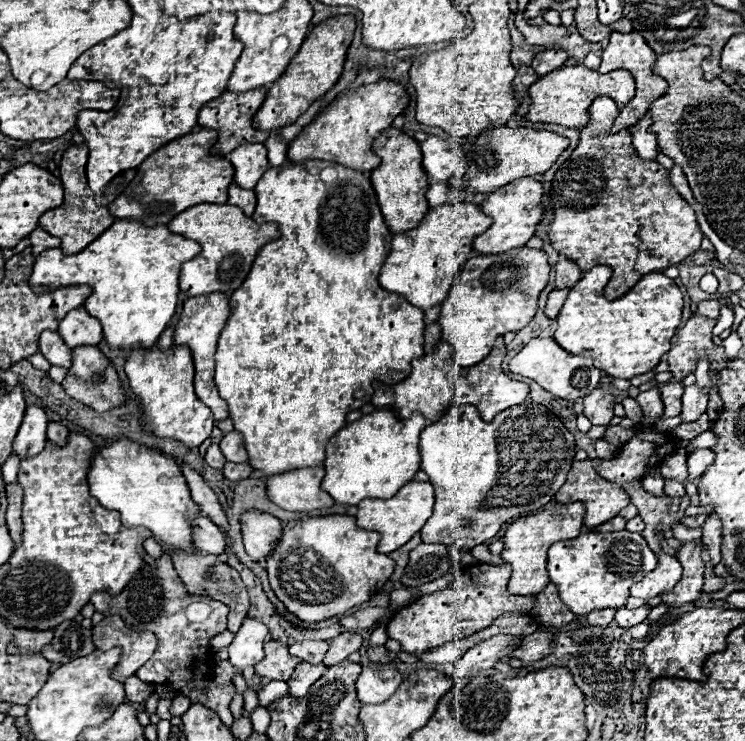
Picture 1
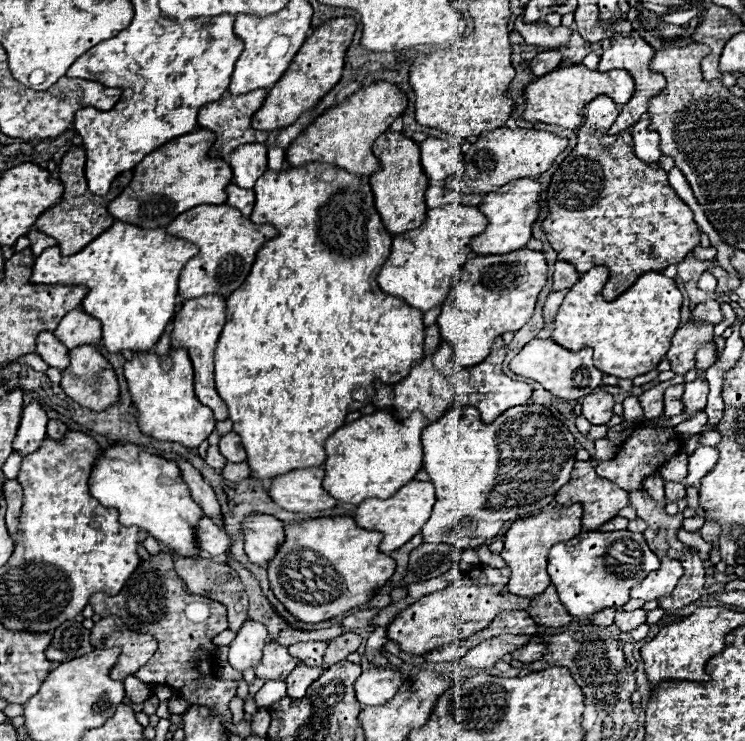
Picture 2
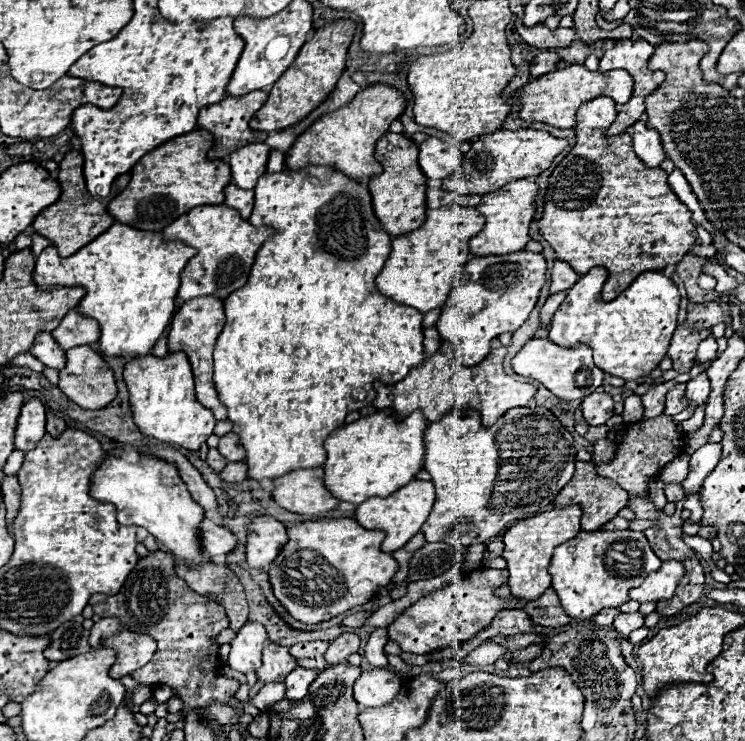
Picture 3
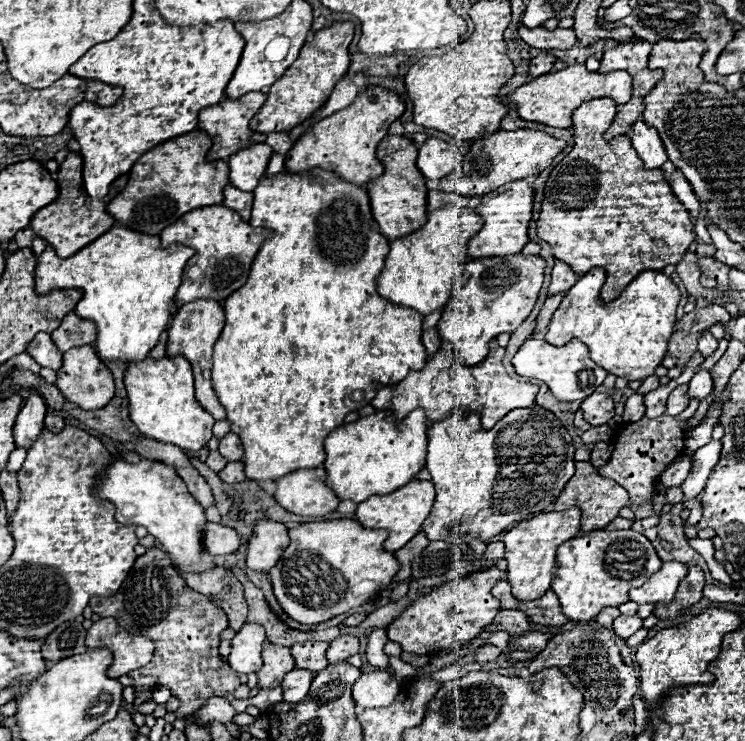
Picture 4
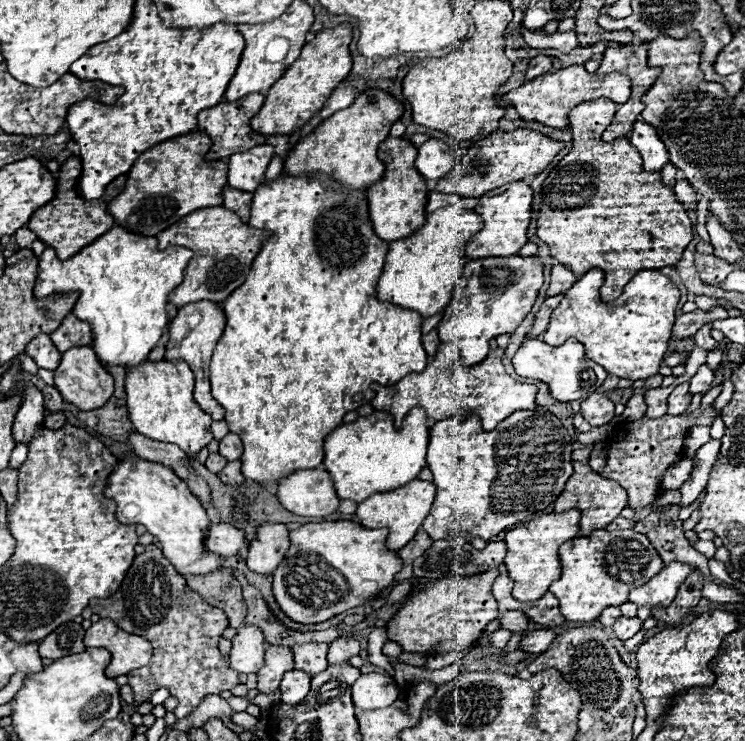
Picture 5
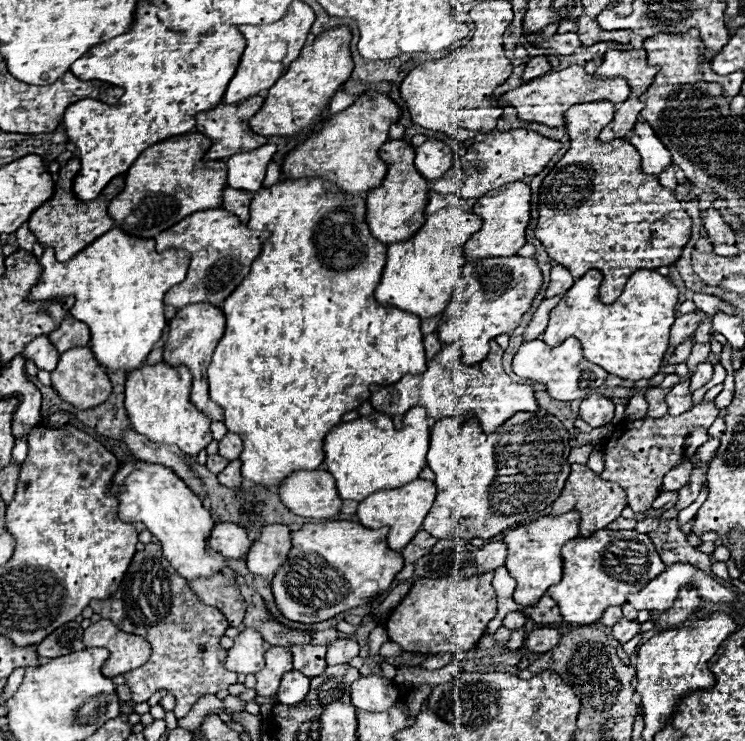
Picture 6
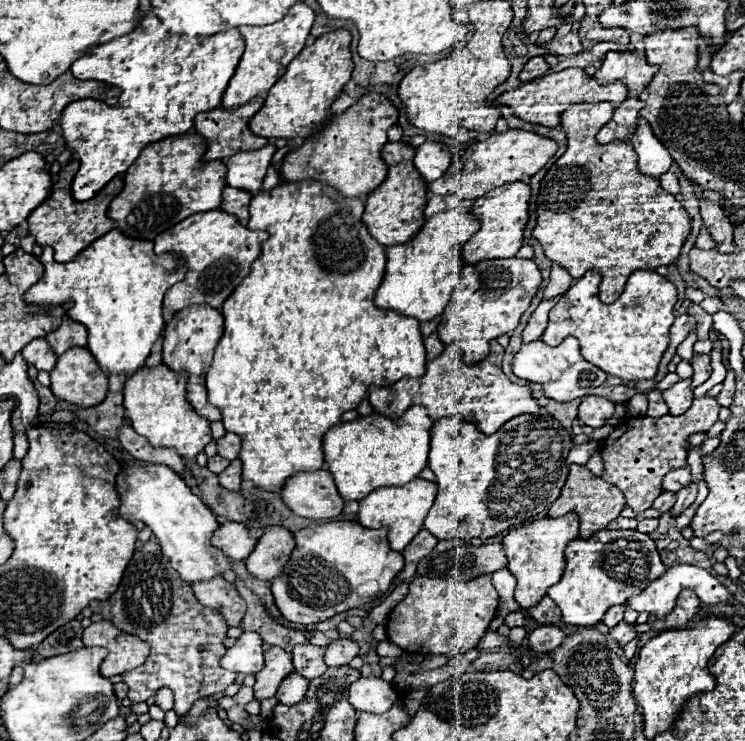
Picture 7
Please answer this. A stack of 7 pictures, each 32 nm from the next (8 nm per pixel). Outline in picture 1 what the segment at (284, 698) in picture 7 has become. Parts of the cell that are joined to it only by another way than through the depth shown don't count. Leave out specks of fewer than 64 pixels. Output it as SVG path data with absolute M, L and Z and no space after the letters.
M302 662L302 664L294 670L292 678L288 680L290 694L296 696L296 698L306 696L308 688L310 688L318 678L322 678L322 674L326 674L326 670L328 670L328 666L308 666L308 662Z

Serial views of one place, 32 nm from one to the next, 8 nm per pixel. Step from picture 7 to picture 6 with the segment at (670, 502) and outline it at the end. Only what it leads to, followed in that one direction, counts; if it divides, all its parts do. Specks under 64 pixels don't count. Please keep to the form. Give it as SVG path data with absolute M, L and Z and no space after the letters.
M662 492L662 494L654 500L652 508L654 508L654 510L668 510L668 508L672 508L676 502L678 502L678 492Z

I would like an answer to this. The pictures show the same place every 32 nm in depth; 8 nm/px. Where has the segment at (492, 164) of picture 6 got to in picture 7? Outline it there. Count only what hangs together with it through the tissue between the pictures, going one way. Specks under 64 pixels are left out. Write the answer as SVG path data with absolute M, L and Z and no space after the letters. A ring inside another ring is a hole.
M526 130L496 132L488 140L472 144L466 150L466 154L460 158L458 166L452 166L446 172L446 176L430 184L430 192L440 196L454 194L458 198L480 198L482 194L494 190L496 186L524 180L526 176L534 176L546 166L546 162L556 154L558 148L560 148L558 142L538 136L534 132L526 132ZM442 182L454 182L454 184L442 184Z

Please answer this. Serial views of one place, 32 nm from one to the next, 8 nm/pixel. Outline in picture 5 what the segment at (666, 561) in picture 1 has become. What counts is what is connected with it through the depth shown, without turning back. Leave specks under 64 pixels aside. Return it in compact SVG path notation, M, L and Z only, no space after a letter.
M682 562L664 564L664 568L654 578L650 578L646 586L630 592L630 602L634 602L636 606L652 606L652 608L670 606L678 592L678 586L688 578L690 572L692 568Z

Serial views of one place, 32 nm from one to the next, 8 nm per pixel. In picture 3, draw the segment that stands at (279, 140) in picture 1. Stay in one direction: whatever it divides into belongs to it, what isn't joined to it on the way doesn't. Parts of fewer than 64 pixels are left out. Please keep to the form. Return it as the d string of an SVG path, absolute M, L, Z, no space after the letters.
M270 150L268 158L268 172L280 172L284 168L284 154L280 150Z

